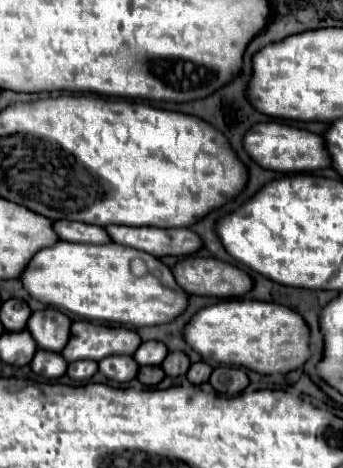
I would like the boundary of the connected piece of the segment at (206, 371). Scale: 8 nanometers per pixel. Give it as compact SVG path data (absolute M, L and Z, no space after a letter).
M204 361L194 363L194 365L188 369L188 381L190 381L190 383L206 383L208 377L210 377L210 373L212 373L212 367L210 367L208 363L204 363Z

